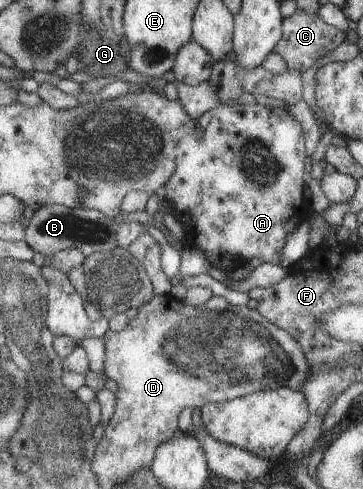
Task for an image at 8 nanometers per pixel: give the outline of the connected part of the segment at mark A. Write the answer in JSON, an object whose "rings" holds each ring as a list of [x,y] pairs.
{"rings":[[[219,104],[216,108],[205,112],[197,120],[197,131],[192,136],[185,136],[181,140],[177,147],[177,170],[174,171],[172,178],[168,183],[162,187],[161,192],[164,198],[170,200],[172,204],[173,214],[180,221],[180,224],[185,230],[185,242],[184,244],[192,246],[192,248],[200,248],[206,252],[206,258],[210,262],[210,266],[213,266],[214,258],[210,256],[208,250],[212,250],[212,244],[216,244],[216,250],[222,254],[232,254],[230,260],[234,260],[234,264],[238,262],[248,262],[252,258],[260,258],[262,262],[272,262],[272,264],[279,264],[282,258],[282,250],[284,250],[284,244],[286,244],[286,238],[296,230],[296,226],[308,218],[308,214],[312,212],[310,208],[310,200],[304,196],[304,170],[306,170],[306,151],[308,146],[304,146],[304,132],[300,128],[300,122],[292,118],[290,112],[286,112],[280,106],[273,108],[254,104],[235,104],[232,106],[226,106],[225,104]]]}

